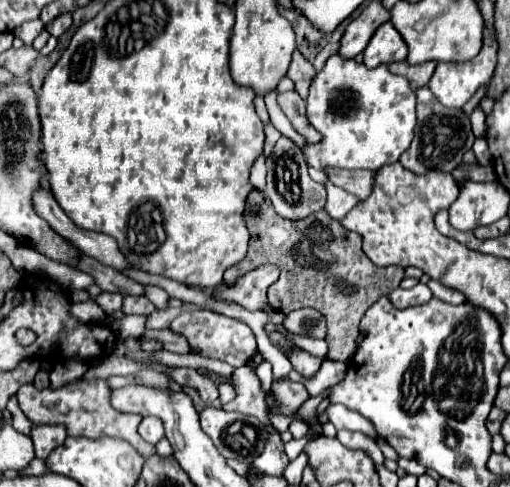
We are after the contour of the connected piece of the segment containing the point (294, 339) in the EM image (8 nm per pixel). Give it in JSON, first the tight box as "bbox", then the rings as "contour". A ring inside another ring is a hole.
{"bbox":[286,332,328,357],"contour":[[[289,332],[286,333],[286,337],[291,339],[291,342],[300,349],[315,356],[326,357],[328,344],[324,339],[313,339],[311,337],[293,335]]]}

